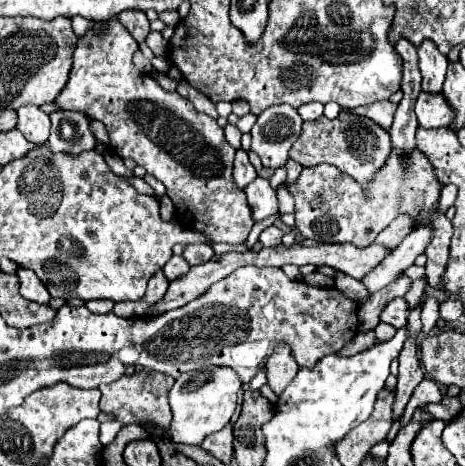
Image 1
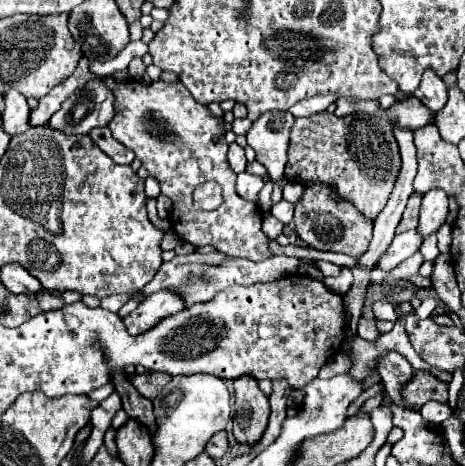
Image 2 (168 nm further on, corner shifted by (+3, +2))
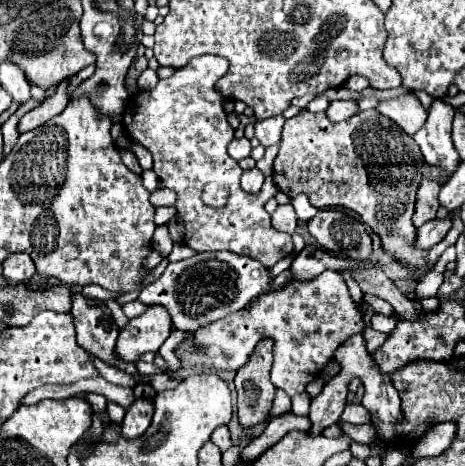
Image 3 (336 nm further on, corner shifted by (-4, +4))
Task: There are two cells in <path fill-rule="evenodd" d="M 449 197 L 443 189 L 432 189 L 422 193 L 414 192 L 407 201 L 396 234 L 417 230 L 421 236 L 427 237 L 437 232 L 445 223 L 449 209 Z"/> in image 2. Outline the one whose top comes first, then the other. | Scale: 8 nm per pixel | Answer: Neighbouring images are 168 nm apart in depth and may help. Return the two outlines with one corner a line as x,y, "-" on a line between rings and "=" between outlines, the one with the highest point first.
432,189
423,194
420,205
419,226
417,231
421,236
427,237
430,233
437,232
445,223
449,209
449,197
443,189
=
414,192
412,195
410,195
409,200
407,201
406,209
402,213
401,221
396,228
396,234
417,229
417,226
419,226
420,205
422,200
422,193

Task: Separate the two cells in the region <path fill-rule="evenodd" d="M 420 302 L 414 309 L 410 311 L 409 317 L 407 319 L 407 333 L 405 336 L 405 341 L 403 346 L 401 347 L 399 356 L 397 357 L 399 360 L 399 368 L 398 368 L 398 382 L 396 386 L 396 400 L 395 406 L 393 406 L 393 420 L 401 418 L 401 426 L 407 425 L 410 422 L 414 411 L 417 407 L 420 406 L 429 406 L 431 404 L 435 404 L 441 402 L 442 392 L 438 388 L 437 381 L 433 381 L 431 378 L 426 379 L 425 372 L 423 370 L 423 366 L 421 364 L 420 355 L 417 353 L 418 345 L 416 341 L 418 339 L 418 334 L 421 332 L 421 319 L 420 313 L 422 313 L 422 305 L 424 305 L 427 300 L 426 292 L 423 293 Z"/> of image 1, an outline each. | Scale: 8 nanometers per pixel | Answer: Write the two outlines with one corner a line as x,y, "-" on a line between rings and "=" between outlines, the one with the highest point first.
426,292
423,294
418,305
410,311
406,324
405,341
397,357
399,368
395,390
396,400
395,406
393,406
393,420
401,418
416,386
425,379
425,372
421,364
420,355
417,353
418,345
416,344
418,334
422,329
420,313
422,313
422,305
427,300
=
425,378
416,386
401,416
401,426
407,425
410,422
417,407
427,407
431,404
441,402
443,394
438,387
437,381
433,381
431,378

